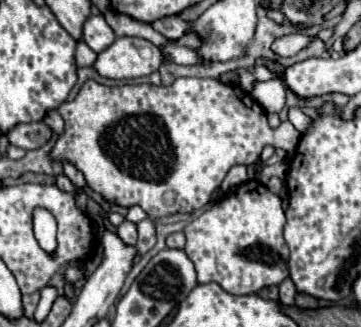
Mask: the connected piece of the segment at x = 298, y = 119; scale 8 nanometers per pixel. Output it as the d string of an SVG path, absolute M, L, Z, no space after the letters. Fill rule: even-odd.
M291 108L289 110L289 122L303 134L303 132L307 132L307 128L313 124L313 120L301 110L301 108Z

